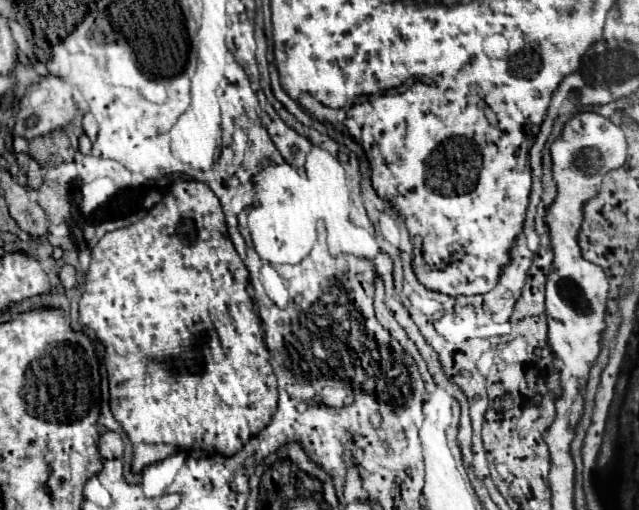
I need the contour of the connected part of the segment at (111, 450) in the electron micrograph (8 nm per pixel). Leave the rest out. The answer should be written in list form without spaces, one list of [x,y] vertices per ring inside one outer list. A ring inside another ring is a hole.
[[[116,432],[102,434],[98,440],[98,450],[100,450],[102,458],[122,458],[124,444],[122,444],[120,434],[116,434]]]

